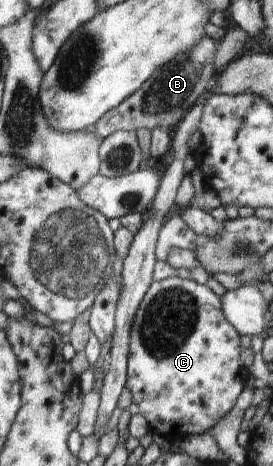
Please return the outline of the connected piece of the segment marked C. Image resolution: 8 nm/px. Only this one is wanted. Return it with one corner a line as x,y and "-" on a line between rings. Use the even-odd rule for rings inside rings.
168,277
152,282
134,317
127,362
127,383
132,401
148,421
152,433
170,443
210,431
233,409
249,379
249,370
239,361
241,336
222,313
222,301
208,285

